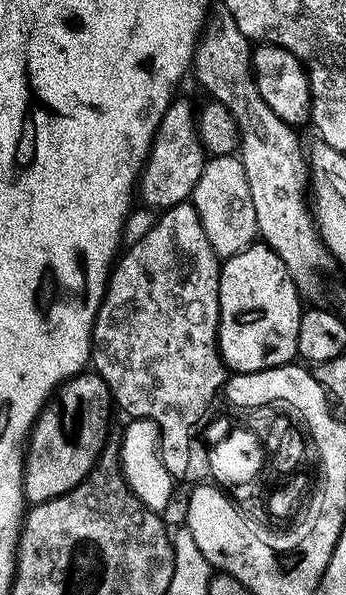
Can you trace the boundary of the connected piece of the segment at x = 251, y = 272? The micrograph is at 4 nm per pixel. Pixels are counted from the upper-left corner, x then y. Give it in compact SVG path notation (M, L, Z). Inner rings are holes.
M255 242L242 252L234 256L227 256L221 261L218 273L218 352L222 356L222 362L231 373L236 372L259 372L269 368L279 368L291 363L298 356L298 339L300 338L300 318L304 311L303 297L300 295L290 272L284 266L284 262L276 255L265 242Z

